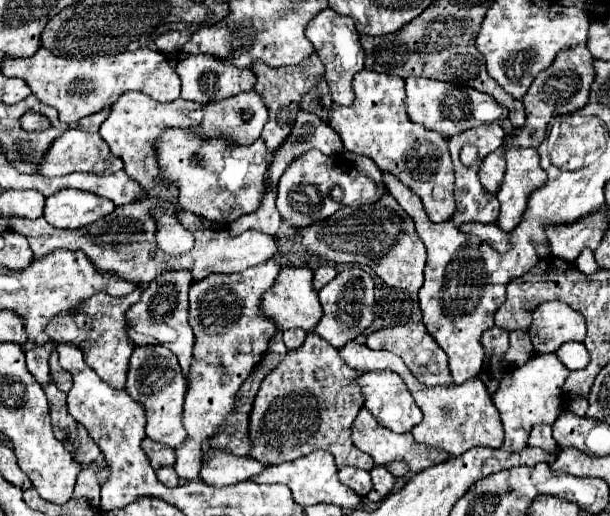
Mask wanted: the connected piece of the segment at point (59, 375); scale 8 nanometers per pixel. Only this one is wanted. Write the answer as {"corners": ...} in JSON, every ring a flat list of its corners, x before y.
{"corners":[[53,351,51,357,49,357,49,369,51,369,51,379,57,385,57,389,61,389,63,393,69,393,69,389,71,389,71,375,65,369,61,369,61,365,57,361,57,351]]}

